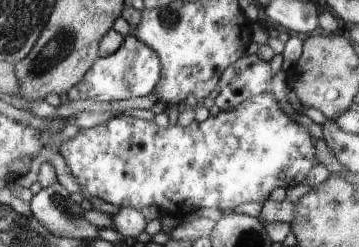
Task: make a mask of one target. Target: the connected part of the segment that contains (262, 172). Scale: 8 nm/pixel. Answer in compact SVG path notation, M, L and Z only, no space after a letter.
M266 91L254 96L250 96L246 100L237 104L234 108L228 110L221 110L215 116L210 115L203 122L196 120L186 127L180 125L168 125L166 128L156 124L154 120L138 119L136 117L129 117L128 115L116 115L104 123L101 123L95 127L80 129L78 134L68 139L63 145L59 146L57 150L63 157L70 170L70 174L74 176L76 182L85 189L85 191L91 195L114 204L114 206L120 207L132 207L133 209L142 209L145 206L156 206L159 208L162 215L172 215L184 218L192 212L198 210L198 208L217 208L218 210L228 210L231 208L234 210L236 206L244 204L245 202L259 202L263 203L268 198L268 194L274 190L274 188L288 189L288 182L292 180L294 184L302 184L306 180L306 174L310 172L312 166L316 166L318 158L316 158L316 146L314 146L314 138L310 136L310 130L301 124L294 118L289 116L279 106L276 98L270 91Z

